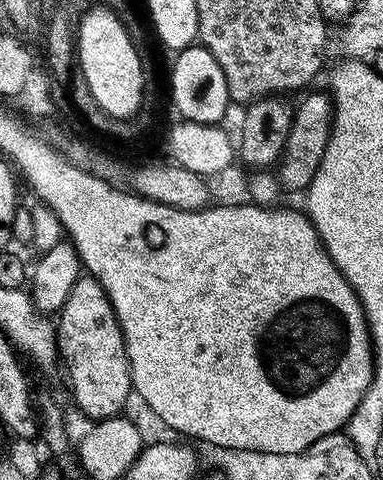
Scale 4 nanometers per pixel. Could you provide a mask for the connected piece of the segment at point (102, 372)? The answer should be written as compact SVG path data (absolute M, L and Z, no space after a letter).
M82 274L75 286L71 286L71 294L67 294L67 302L60 310L59 319L55 324L57 351L63 368L65 364L69 392L73 395L78 410L83 415L90 416L90 421L93 422L118 415L133 391L133 379L129 373L125 339L115 310L101 283L93 276Z

